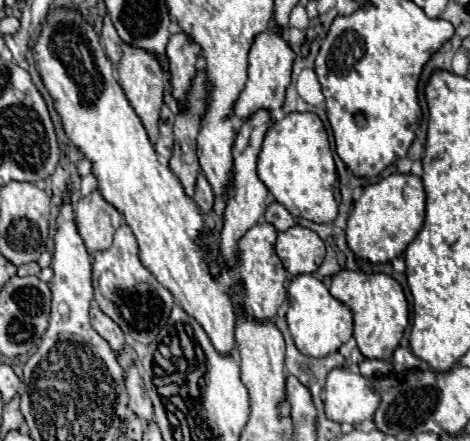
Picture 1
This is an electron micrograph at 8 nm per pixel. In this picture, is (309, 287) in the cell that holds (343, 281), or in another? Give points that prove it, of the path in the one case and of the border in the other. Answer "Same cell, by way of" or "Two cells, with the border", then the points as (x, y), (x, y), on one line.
Two cells, with the border (328, 284), (330, 294), (337, 301), (345, 304), (353, 314), (353, 340)

